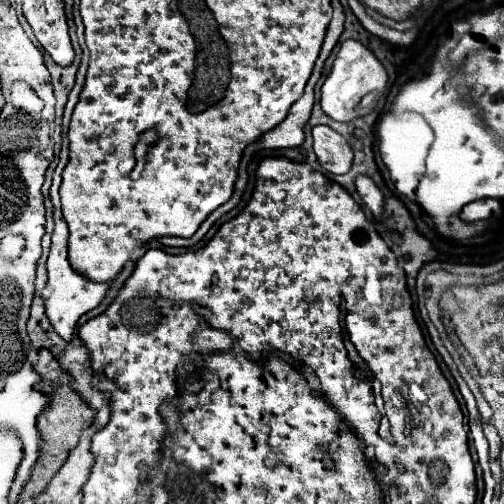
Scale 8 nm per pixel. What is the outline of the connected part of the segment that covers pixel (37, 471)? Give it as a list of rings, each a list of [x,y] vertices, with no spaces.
[[[41,349],[39,351],[39,361],[37,365],[33,367],[39,375],[41,375],[41,381],[35,385],[37,391],[43,391],[45,395],[51,397],[51,403],[47,405],[47,409],[37,417],[37,429],[41,433],[41,439],[43,439],[43,447],[41,447],[41,455],[33,467],[33,475],[31,479],[27,481],[27,485],[23,487],[23,493],[21,493],[21,499],[31,499],[31,497],[37,497],[39,493],[45,491],[45,487],[49,485],[49,481],[53,479],[53,475],[59,471],[59,467],[65,463],[69,451],[79,443],[79,437],[81,433],[91,427],[93,423],[93,417],[95,417],[95,411],[71,389],[71,377],[59,367],[57,359],[53,357],[51,351],[47,349]]]

